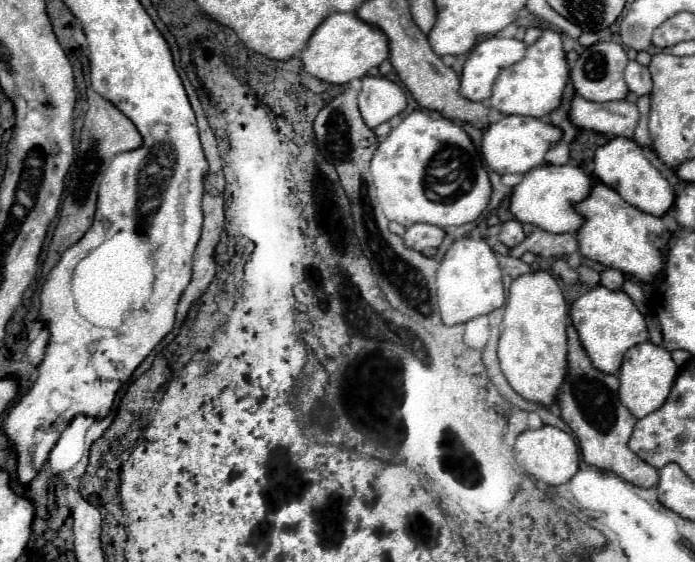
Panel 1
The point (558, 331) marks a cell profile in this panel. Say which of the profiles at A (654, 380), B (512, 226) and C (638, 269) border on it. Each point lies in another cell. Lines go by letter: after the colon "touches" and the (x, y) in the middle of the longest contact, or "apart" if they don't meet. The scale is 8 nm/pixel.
A: apart
B: apart
C: apart

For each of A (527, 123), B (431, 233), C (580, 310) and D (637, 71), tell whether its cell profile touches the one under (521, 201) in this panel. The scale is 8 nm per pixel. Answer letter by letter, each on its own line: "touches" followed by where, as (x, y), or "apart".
A: touches (533, 167)
B: apart
C: apart
D: apart

